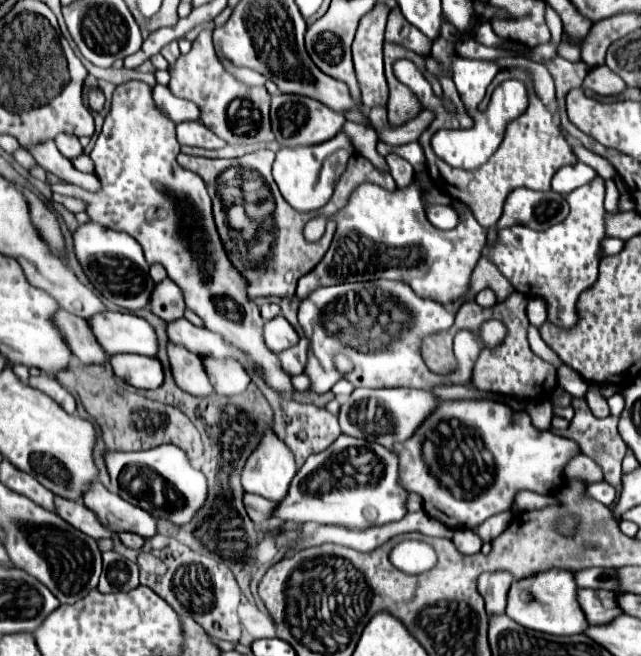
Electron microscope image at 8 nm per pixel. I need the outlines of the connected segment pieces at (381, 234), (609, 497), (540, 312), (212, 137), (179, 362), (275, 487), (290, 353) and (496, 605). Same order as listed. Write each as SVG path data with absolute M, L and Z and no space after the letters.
M417 179L411 187L395 189L393 193L385 191L379 185L369 185L369 183L359 185L351 193L349 203L335 215L337 231L335 231L335 237L333 237L329 251L325 253L325 257L321 259L321 263L313 271L309 271L307 275L303 275L299 279L297 297L303 299L307 293L311 293L315 287L321 287L321 285L339 285L339 283L349 283L349 281L397 279L397 281L407 283L417 295L449 305L451 301L465 295L465 291L469 287L471 271L481 257L483 245L487 243L487 229L483 229L475 221L471 210L459 201L456 201L454 206L465 208L465 213L461 215L461 222L455 229L443 231L443 229L433 227L425 217Z
M605 481L591 483L591 485L587 487L587 495L593 497L593 499L597 499L599 503L603 503L603 505L607 505L607 507L615 501L615 489L613 489L611 485L607 485Z
M531 297L527 303L527 317L531 321L531 325L535 325L537 329L547 321L547 309L545 309L545 301L539 297Z
M183 121L177 125L177 141L181 145L191 147L203 147L203 149L221 149L227 143L219 139L215 133L211 133L203 123L199 121Z
M175 343L167 345L169 361L171 361L171 373L175 377L175 383L195 395L195 397L209 397L213 395L211 381L207 379L207 371L203 371L203 361L195 353L187 351L185 347L179 347Z
M267 431L259 447L247 459L241 473L241 483L247 493L255 493L281 503L295 473L297 467L293 453L287 449L287 445L283 445L283 441Z
M301 339L295 347L289 347L289 349L281 351L277 357L281 361L283 371L287 371L289 375L303 373L303 367L307 363L307 347L309 347L309 341Z
M495 571L495 573L483 573L479 577L479 593L485 599L487 615L503 615L507 605L507 591L513 583L511 573L507 571Z

